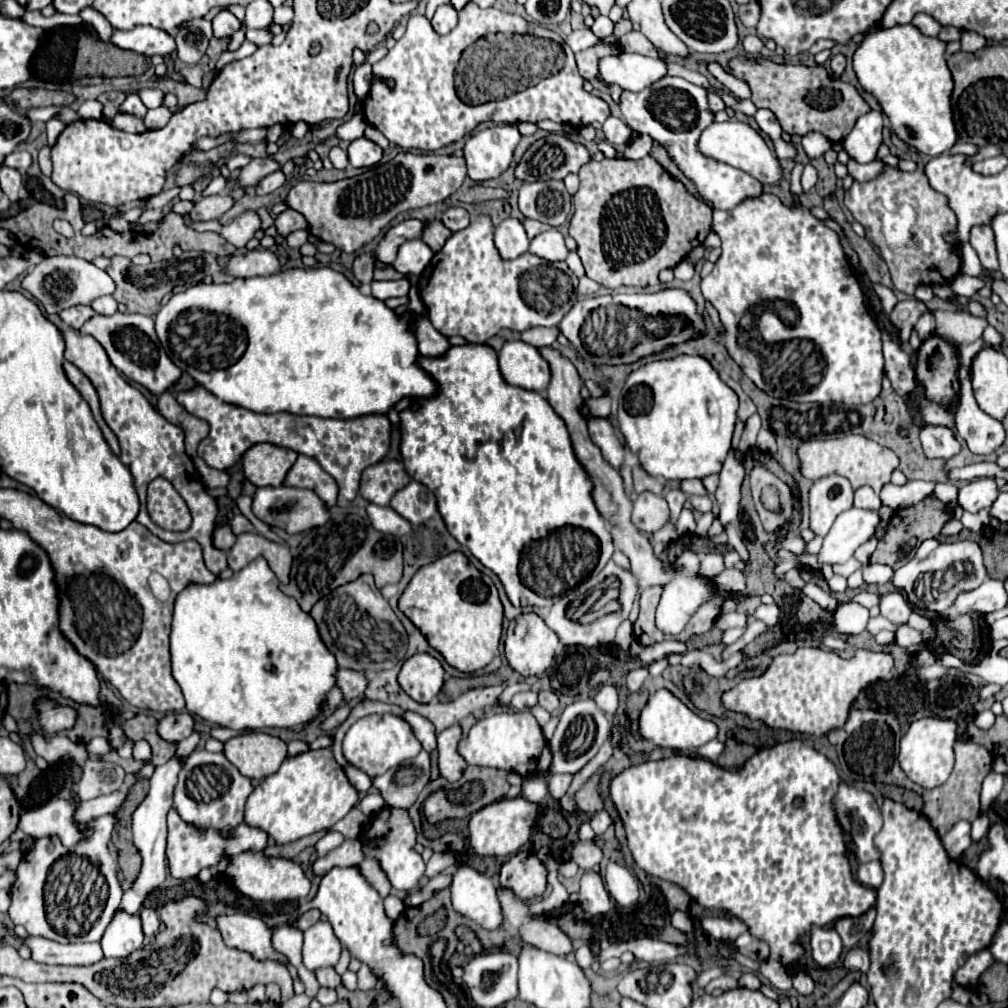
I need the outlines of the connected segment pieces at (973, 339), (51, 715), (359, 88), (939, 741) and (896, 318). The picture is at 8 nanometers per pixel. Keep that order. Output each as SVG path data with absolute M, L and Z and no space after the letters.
M935 311L934 312L935 320L936 320L936 328L935 328L935 333L944 339L947 339L949 343L953 343L955 347L957 347L957 351L959 351L959 357L960 357L960 367L961 367L961 357L967 353L967 351L971 351L971 359L974 358L974 356L985 346L985 341L983 339L983 331L985 331L985 328L987 326L987 321L985 319L977 319L977 317L971 317L969 313L957 313L957 311Z
M49 701L39 703L39 719L47 733L59 733L63 729L73 727L75 713L69 707L55 707Z
M363 63L355 69L353 73L353 91L357 95L357 99L365 99L367 91L369 91L369 83L373 79L373 73L371 73L371 63Z
M927 717L911 723L909 731L901 739L901 749L896 756L908 778L921 784L925 789L938 787L948 779L955 765L955 753L953 753L953 743L957 739L955 729L957 725L953 721L937 717Z
M899 301L897 307L893 309L893 313L889 315L891 317L891 323L895 327L899 327L899 337L901 337L901 349L907 347L907 339L909 339L909 333L911 333L911 327L917 323L919 315L925 311L925 305L921 301Z

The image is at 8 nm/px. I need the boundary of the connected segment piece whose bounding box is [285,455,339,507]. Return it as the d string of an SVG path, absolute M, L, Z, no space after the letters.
M299 455L285 479L285 485L287 485L287 481L291 487L309 487L309 489L317 491L317 495L321 495L321 499L325 499L325 503L329 503L329 507L335 507L335 503L337 503L339 487L335 483L335 479L329 477L329 473L313 457Z

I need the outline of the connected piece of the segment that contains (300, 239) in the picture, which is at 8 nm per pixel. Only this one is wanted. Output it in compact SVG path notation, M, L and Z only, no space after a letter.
M297 230L286 238L286 242L291 248L300 248L301 245L305 244L307 241L308 232L306 230Z

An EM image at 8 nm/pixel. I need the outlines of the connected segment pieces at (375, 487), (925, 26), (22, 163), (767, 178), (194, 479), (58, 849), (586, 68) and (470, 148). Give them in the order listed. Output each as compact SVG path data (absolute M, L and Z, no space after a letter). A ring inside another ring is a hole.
M385 459L373 467L367 467L361 477L359 493L363 499L375 505L389 505L389 499L409 483L409 475L403 463Z
M918 13L912 20L912 24L917 27L927 37L937 37L937 33L941 31L941 25L933 19L933 17Z
M13 151L9 153L5 159L3 159L3 165L7 167L13 167L13 169L19 169L19 171L25 171L29 165L31 165L31 155L27 151Z
M741 121L713 123L713 127L703 131L699 147L701 147L701 151L705 151L705 155L749 173L763 185L779 185L783 181L785 173L783 173L783 167L781 167L775 151L769 149L767 143L763 141L763 137L755 129L751 129L747 123L741 123Z
M67 329L63 333L67 349L65 349L65 359L71 361L75 367L79 367L93 383L93 387L99 393L101 399L101 411L103 417L107 421L107 425L111 427L111 431L117 435L119 445L121 445L121 461L131 469L133 479L135 479L135 487L141 499L141 511L137 521L141 525L145 525L153 535L157 535L159 539L167 541L167 543L181 543L185 539L195 539L201 549L203 549L203 557L205 557L205 565L213 575L219 575L223 569L227 569L227 551L217 549L213 543L213 529L215 529L215 519L219 513L219 505L217 499L213 495L207 493L205 483L201 481L191 457L185 453L185 433L181 427L171 425L159 411L153 409L153 405L145 399L145 395L131 387L119 373L117 369L109 363L105 349L89 335L81 335L79 331ZM163 477L167 481L173 483L173 487L177 489L177 493L187 501L189 511L193 515L193 527L189 531L183 533L175 533L175 531L165 531L163 527L157 527L157 523L151 521L149 511L145 507L147 503L147 487L153 479Z
M37 839L35 841L35 847L33 851L25 853L19 867L17 867L17 881L13 883L11 887L11 907L9 907L9 917L15 925L23 925L27 929L29 935L39 935L39 937L45 937L45 939L53 939L53 941L59 941L59 943L69 943L69 937L65 935L59 935L47 921L47 915L45 915L45 897L43 897L43 887L45 887L45 879L47 879L47 873L51 869L51 865L65 857L67 853L73 853L71 849L63 847L59 839Z
M595 43L593 47L575 53L577 67L579 67L579 75L585 81L593 81L593 79L601 81L599 61L603 57L607 57L607 55L619 55L619 53L621 53L621 47L619 45L607 45L607 43Z
M495 125L473 133L463 147L469 179L481 183L507 171L519 141L521 133L515 125Z

